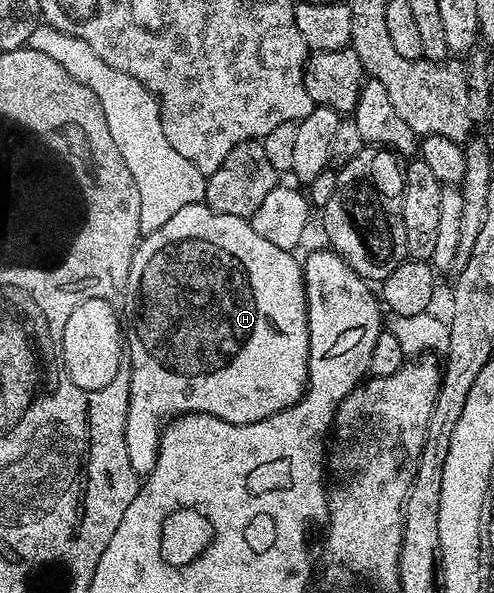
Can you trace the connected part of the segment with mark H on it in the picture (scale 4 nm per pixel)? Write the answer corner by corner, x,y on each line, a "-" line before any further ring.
190,202
186,208
174,212
174,216
170,216
170,220
166,220
158,232
141,237
130,260
128,282
124,286
124,298
127,301
122,306
122,330
128,333
126,361
130,367
129,410
124,415
124,457
130,460
133,475
146,476
152,471
156,463
156,451
160,449
160,431
177,412
213,414
230,424
241,426
266,420
266,416
274,416
290,408
303,396
308,388
308,313
304,273
298,258
296,262
296,256
293,251
277,248
275,244
270,244
270,240
258,236
249,219
219,214
207,204
198,202

